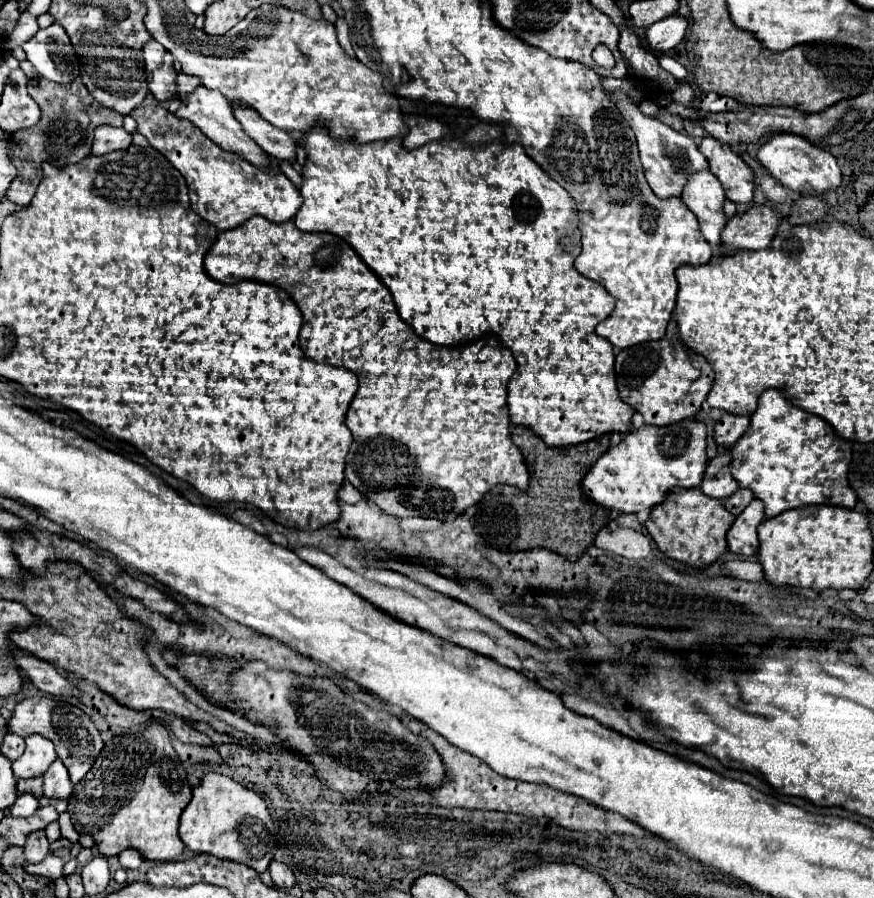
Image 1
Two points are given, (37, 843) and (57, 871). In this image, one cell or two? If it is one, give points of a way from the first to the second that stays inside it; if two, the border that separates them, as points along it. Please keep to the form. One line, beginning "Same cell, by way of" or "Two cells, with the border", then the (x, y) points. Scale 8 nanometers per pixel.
Two cells, with the border (26, 862), (40, 863), (48, 854), (51, 853)

